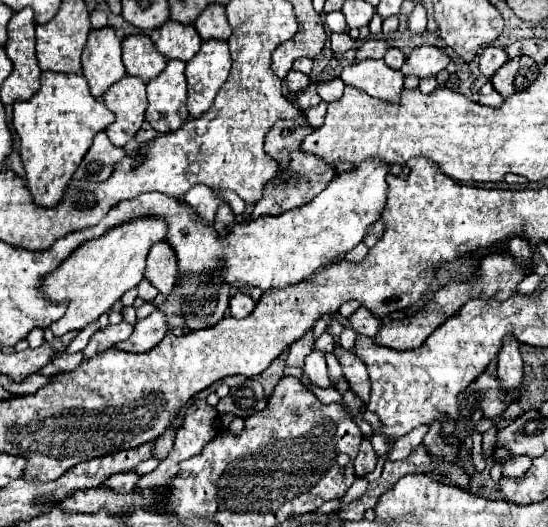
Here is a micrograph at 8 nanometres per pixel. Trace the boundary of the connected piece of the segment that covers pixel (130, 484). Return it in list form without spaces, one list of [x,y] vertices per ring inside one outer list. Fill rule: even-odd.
[[[124,472],[124,474],[118,474],[118,476],[112,476],[110,480],[106,480],[104,482],[104,486],[108,486],[108,490],[112,490],[112,492],[118,492],[118,494],[128,494],[132,488],[134,488],[134,484],[138,482],[138,474],[136,472]]]

